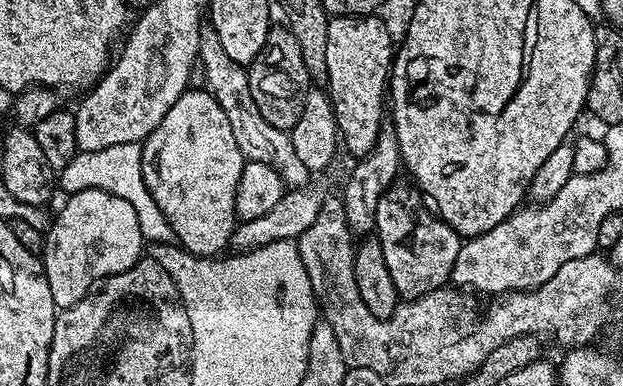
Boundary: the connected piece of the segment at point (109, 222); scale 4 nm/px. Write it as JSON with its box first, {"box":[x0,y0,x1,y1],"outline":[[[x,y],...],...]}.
{"box":[40,190,144,310],"outline":[[[88,190],[69,195],[65,201],[62,211],[55,218],[53,215],[44,234],[45,245],[40,251],[42,267],[48,276],[48,288],[52,288],[52,300],[58,310],[67,310],[79,302],[103,278],[132,268],[132,264],[136,264],[144,254],[141,224],[137,220],[136,209],[127,200],[114,196],[112,192]]]}

